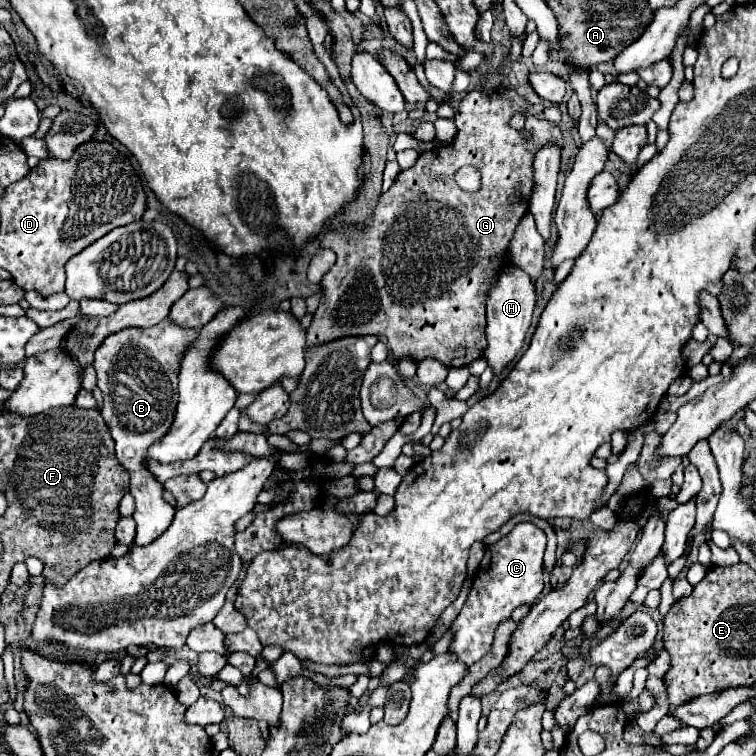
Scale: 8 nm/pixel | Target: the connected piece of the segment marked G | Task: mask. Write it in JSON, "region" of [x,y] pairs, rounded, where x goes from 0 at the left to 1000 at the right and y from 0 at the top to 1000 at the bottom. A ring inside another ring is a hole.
{"region":[[[661,114],[659,122],[640,122],[640,119],[624,119],[614,127],[614,132],[608,135],[606,146],[603,146],[603,156],[601,156],[603,167],[606,167],[606,177],[601,180],[601,185],[585,196],[574,196],[574,198],[566,198],[566,201],[558,201],[553,214],[529,228],[529,233],[524,233],[519,249],[513,254],[508,254],[503,262],[500,262],[500,270],[497,275],[492,278],[489,288],[484,291],[484,302],[476,307],[474,299],[466,299],[460,296],[455,304],[434,304],[423,320],[426,328],[437,328],[444,333],[447,344],[444,349],[439,352],[439,357],[426,368],[426,378],[429,378],[429,394],[418,410],[418,418],[415,418],[415,426],[413,431],[407,434],[407,458],[413,455],[423,455],[429,450],[444,450],[444,444],[484,444],[484,442],[505,442],[513,447],[513,460],[524,476],[534,474],[534,471],[542,471],[545,476],[561,476],[561,474],[577,474],[582,476],[587,484],[598,487],[598,484],[619,484],[622,479],[627,479],[630,474],[638,474],[640,468],[640,460],[643,460],[643,447],[640,447],[640,434],[643,434],[643,394],[646,389],[651,386],[653,376],[659,373],[659,362],[675,349],[675,341],[672,341],[672,323],[677,317],[677,310],[685,299],[685,294],[690,291],[690,286],[698,280],[698,270],[701,270],[701,259],[704,259],[704,249],[706,249],[706,225],[704,225],[704,212],[706,212],[706,204],[725,188],[733,188],[738,196],[743,196],[743,175],[741,175],[741,167],[733,164],[733,161],[725,161],[725,159],[717,159],[706,151],[698,148],[698,132],[693,127],[688,127],[683,119],[675,119],[669,114]],[[680,151],[690,151],[696,156],[696,169],[706,175],[706,183],[696,185],[690,183],[690,177],[675,167],[675,159]],[[616,217],[624,217],[635,225],[638,230],[638,249],[630,254],[630,257],[619,257],[619,254],[611,254],[606,249],[606,243],[601,241],[601,230],[606,222],[616,220]]]}

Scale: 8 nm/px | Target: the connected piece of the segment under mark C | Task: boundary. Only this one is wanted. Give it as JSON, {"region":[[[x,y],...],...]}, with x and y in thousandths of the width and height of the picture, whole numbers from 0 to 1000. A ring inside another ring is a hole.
{"region":[[[701,690],[683,693],[675,706],[664,709],[656,720],[643,725],[640,738],[630,754],[619,794],[606,820],[595,831],[601,836],[601,849],[595,860],[603,862],[614,878],[627,878],[640,865],[646,865],[656,828],[664,820],[675,817],[680,804],[690,799],[706,799],[706,794],[714,788],[720,778],[720,754],[717,754],[720,728],[722,728],[722,706]]]}

